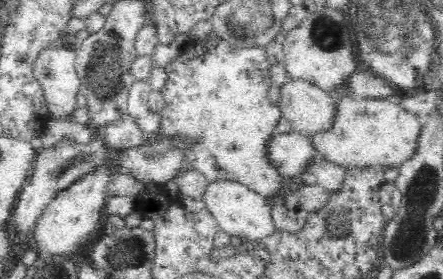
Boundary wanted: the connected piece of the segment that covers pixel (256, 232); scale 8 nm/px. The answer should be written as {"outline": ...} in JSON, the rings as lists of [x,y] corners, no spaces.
{"outline":[[[215,179],[209,182],[196,204],[205,208],[216,221],[218,229],[239,247],[248,248],[259,238],[266,238],[276,229],[270,214],[268,198],[237,181]]]}

